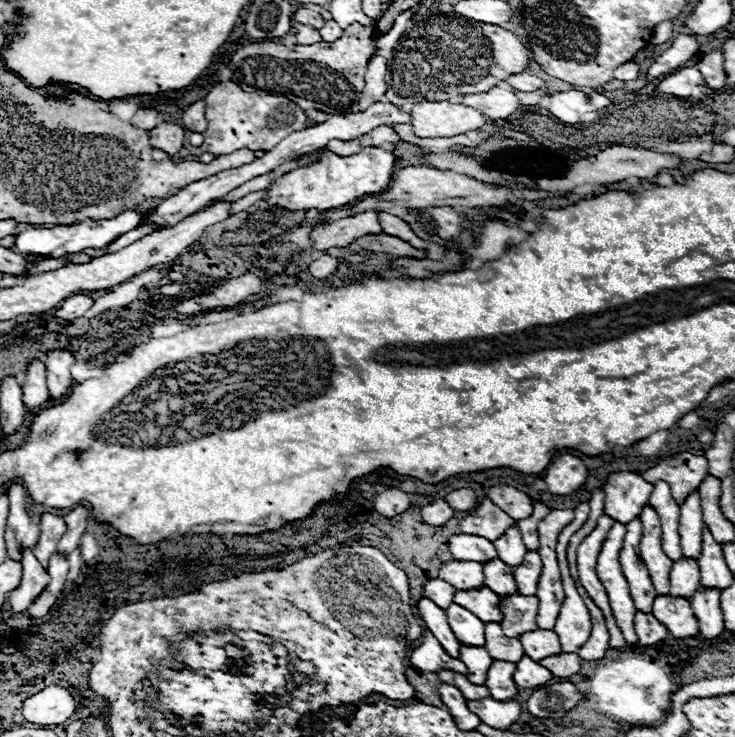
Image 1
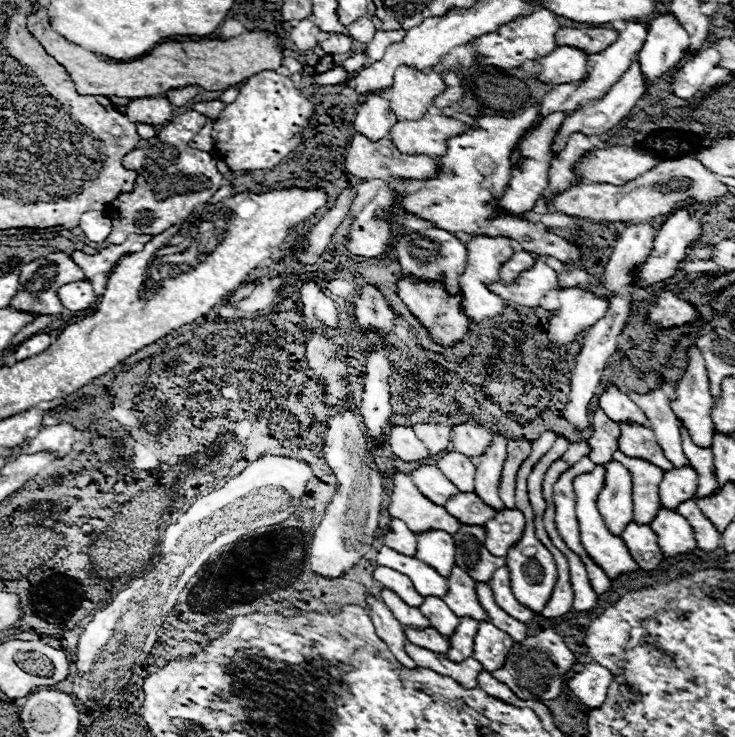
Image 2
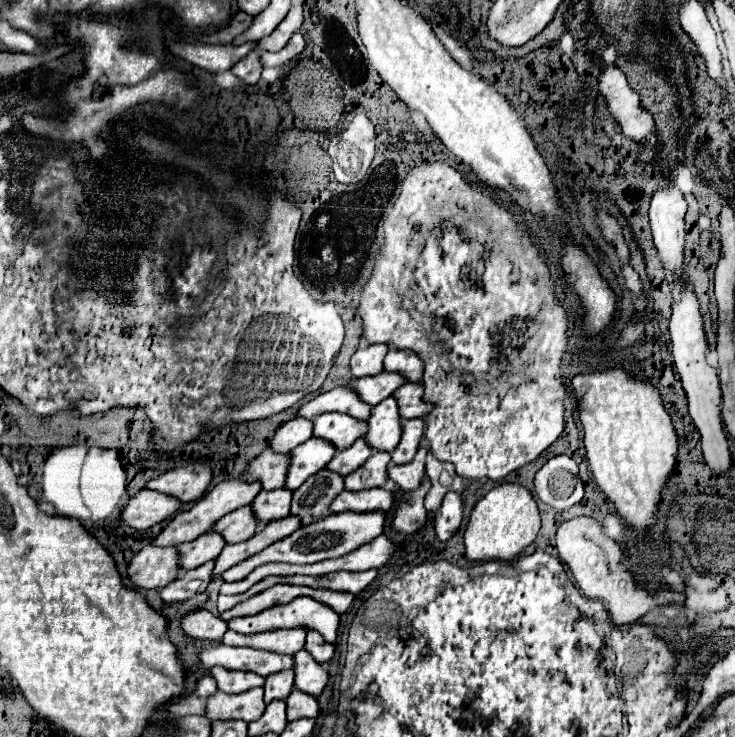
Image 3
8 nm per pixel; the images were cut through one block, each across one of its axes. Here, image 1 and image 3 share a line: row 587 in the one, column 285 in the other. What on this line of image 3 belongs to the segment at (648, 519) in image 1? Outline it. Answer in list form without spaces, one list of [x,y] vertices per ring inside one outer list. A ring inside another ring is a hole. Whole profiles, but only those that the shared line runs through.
[[[220,644],[218,648],[208,648],[200,654],[204,666],[224,666],[228,670],[248,670],[262,676],[270,676],[274,672],[286,670],[294,666],[294,656],[256,650],[256,648],[234,648]]]

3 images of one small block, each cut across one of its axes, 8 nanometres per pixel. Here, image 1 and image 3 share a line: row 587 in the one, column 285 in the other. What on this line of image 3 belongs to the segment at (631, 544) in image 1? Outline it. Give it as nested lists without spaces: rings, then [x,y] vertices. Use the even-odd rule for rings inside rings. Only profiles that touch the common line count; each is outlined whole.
[[[292,628],[292,630],[268,630],[268,632],[244,636],[234,630],[228,630],[222,636],[222,642],[228,646],[248,646],[248,648],[270,650],[280,654],[296,654],[298,650],[304,648],[306,632],[308,632],[306,628]]]

